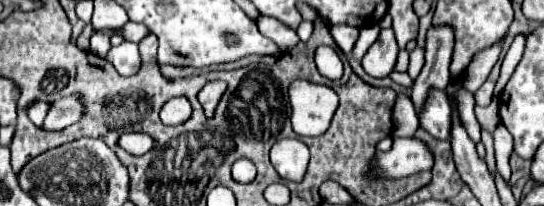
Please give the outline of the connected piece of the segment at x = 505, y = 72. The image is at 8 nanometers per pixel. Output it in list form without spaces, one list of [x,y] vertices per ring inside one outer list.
[[[519,34],[515,37],[507,51],[500,69],[500,76],[494,88],[495,96],[492,102],[497,102],[499,108],[499,91],[502,91],[519,63],[525,47],[525,37]]]

